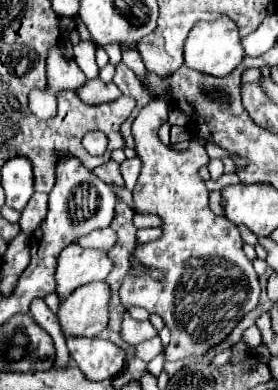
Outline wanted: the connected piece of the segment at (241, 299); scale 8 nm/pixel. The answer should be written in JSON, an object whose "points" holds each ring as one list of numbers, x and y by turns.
{"points":[[156,97,134,119,132,134,135,139,135,151,142,161,138,185,134,189,134,205,136,213,154,213,162,219,162,237,153,244,138,245,134,251,134,263,142,265,148,273,152,269,162,269,166,273,166,281,154,281,150,275,138,273,130,275,126,273,122,287,120,287,120,299,122,305,128,309,132,305,144,307,150,313,156,313,164,319,166,327,170,329,170,345,164,349,168,361,178,361,186,357,202,357,208,349,222,343,232,329,240,323,240,319,250,313,258,305,260,285,258,275,252,267,252,261,244,255,242,247,242,235,240,229,230,223,226,217,218,217,208,207,208,189,198,175,200,167,208,165,208,153,206,149,190,139,188,151,172,151,168,145,162,145,158,139,158,127,168,120,168,101,164,97]]}

